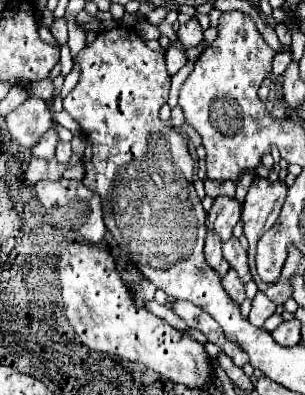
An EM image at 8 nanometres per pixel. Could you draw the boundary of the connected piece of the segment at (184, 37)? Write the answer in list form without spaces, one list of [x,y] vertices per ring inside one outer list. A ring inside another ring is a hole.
[[[192,18],[186,24],[180,24],[180,28],[178,28],[178,40],[180,40],[180,44],[186,50],[190,50],[190,48],[194,48],[194,46],[200,44],[200,40],[202,40],[202,28],[196,22],[196,18]]]

